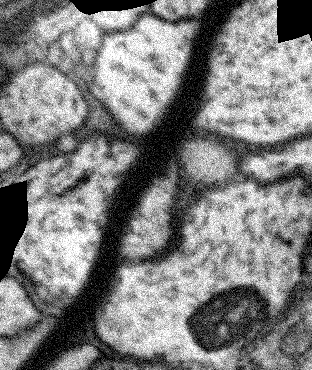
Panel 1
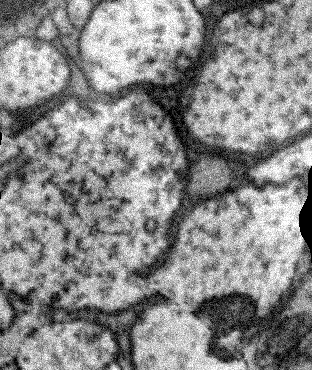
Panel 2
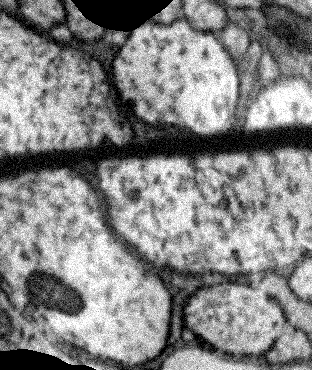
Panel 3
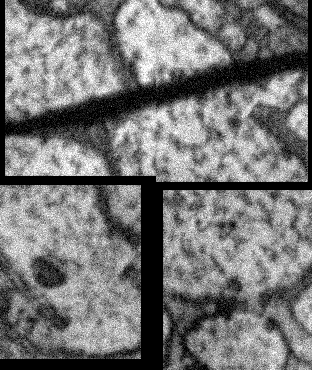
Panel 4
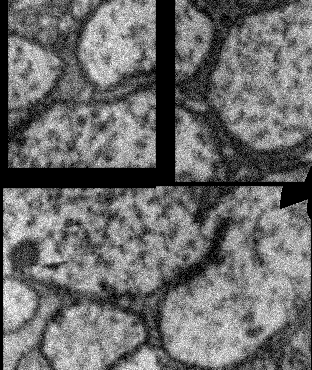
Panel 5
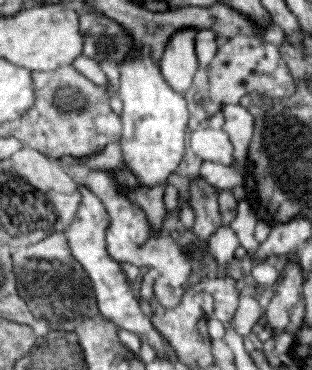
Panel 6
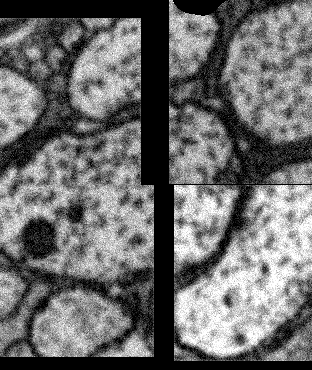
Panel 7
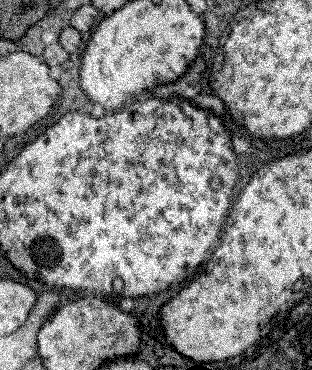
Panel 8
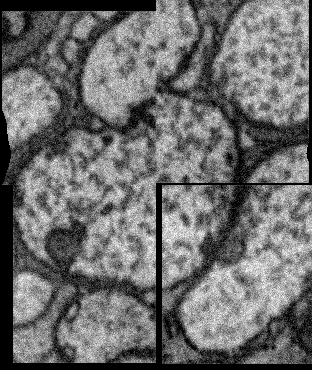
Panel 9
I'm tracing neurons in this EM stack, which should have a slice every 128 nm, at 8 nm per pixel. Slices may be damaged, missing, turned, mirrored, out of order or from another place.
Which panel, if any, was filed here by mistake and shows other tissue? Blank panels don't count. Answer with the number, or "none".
6

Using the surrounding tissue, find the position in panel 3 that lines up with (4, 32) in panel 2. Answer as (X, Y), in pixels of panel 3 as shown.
(310, 67)

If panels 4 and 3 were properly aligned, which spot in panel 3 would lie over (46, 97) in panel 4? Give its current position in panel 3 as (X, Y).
(20, 107)

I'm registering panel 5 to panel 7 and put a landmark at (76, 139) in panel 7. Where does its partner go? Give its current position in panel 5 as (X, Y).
(84, 108)

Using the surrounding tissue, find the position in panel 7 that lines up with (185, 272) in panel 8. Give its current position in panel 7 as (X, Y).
(202, 263)

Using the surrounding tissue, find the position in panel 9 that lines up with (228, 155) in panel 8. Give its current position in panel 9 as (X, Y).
(225, 153)

